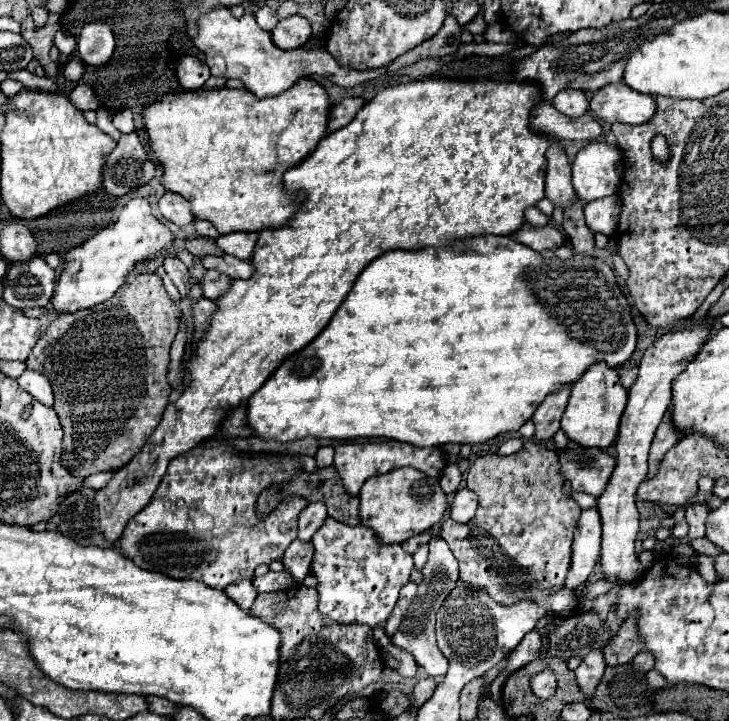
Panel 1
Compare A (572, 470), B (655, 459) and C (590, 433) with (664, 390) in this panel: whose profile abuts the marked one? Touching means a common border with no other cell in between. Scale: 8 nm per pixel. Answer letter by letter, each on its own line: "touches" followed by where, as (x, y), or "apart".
A: touches (608, 480)
B: touches (650, 444)
C: touches (621, 416)

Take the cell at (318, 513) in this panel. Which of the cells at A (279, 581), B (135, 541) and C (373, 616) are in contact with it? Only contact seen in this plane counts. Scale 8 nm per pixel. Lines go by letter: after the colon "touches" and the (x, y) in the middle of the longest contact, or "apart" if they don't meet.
A: apart
B: touches (297, 520)
C: touches (317, 529)

